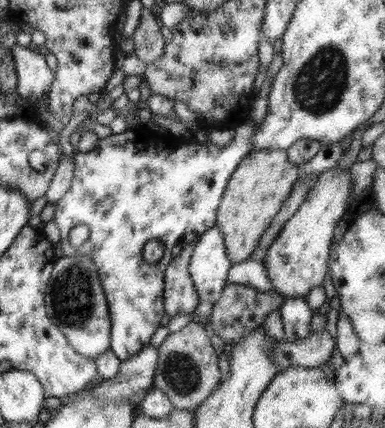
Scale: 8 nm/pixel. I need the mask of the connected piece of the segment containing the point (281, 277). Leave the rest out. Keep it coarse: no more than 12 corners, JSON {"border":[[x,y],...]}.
{"border":[[349,169],[320,173],[262,262],[272,289],[324,284]]}

